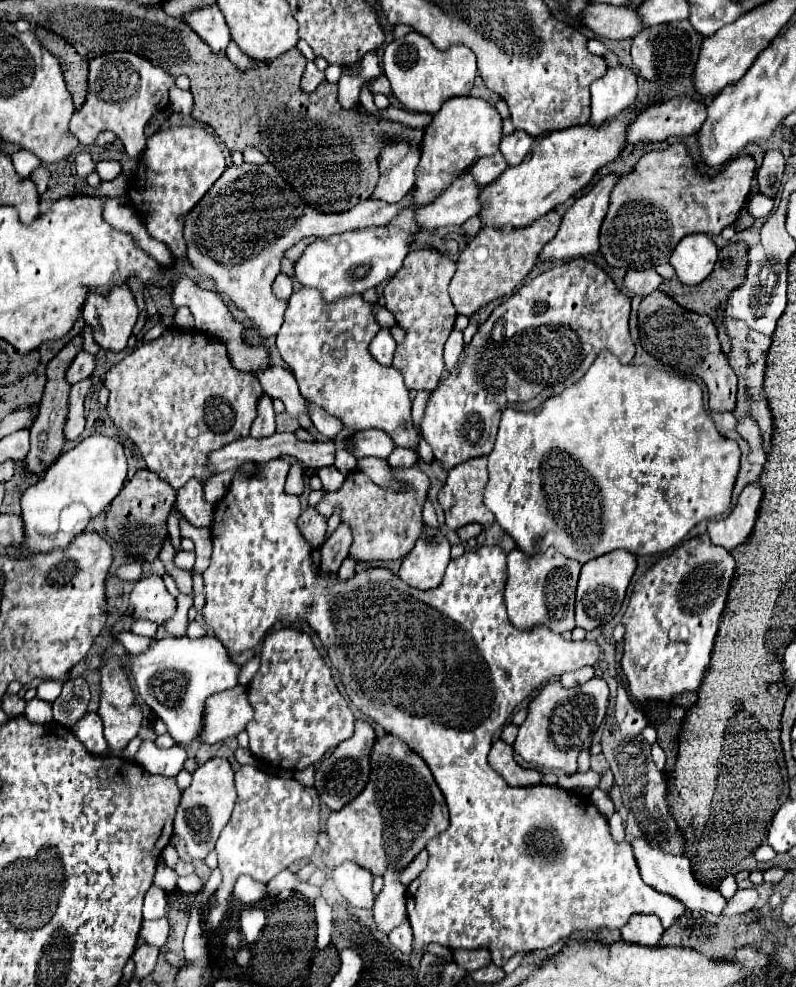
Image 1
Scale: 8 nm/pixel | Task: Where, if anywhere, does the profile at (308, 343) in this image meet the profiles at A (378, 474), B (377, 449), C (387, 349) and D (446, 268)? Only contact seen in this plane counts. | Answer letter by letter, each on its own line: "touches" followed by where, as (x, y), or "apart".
A: touches (356, 463)
B: touches (382, 430)
C: touches (372, 355)
D: touches (402, 376)

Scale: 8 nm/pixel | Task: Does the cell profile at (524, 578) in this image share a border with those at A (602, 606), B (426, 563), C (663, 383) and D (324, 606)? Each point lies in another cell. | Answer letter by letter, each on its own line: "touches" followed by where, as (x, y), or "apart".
A: touches (575, 595)
B: apart
C: touches (554, 548)
D: touches (508, 615)

